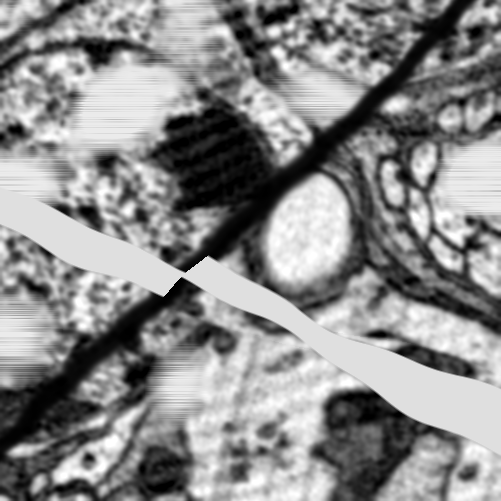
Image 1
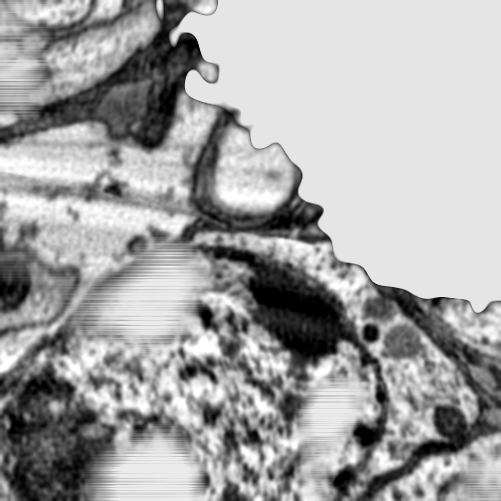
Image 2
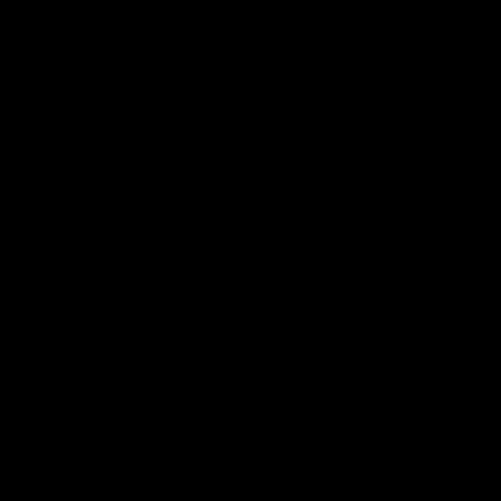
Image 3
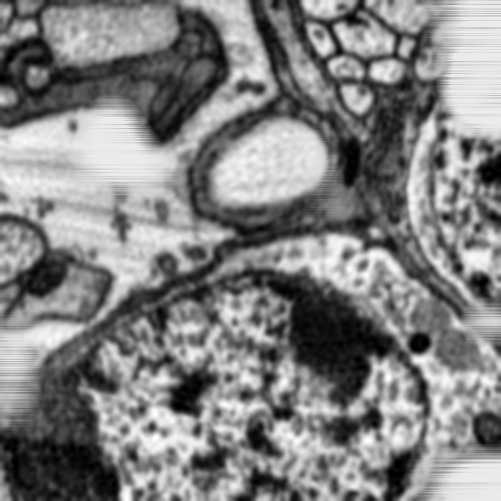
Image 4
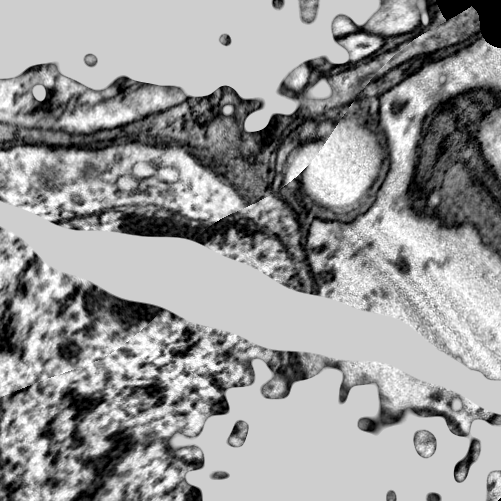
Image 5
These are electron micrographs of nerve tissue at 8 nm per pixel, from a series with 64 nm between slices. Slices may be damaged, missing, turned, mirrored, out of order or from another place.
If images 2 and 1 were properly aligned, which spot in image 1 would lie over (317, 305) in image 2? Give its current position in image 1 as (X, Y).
(236, 140)

